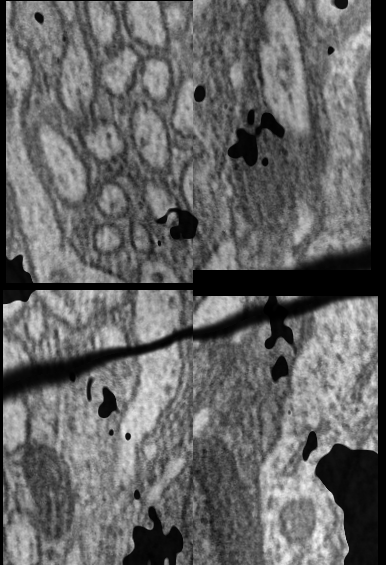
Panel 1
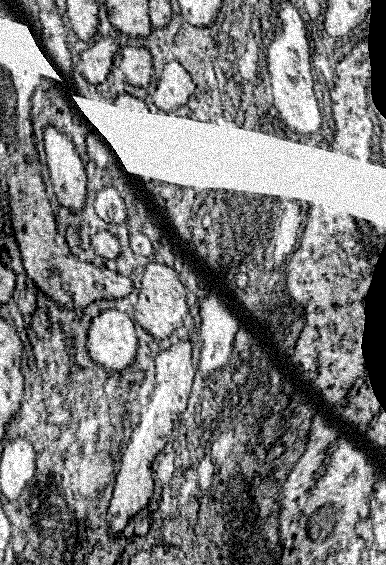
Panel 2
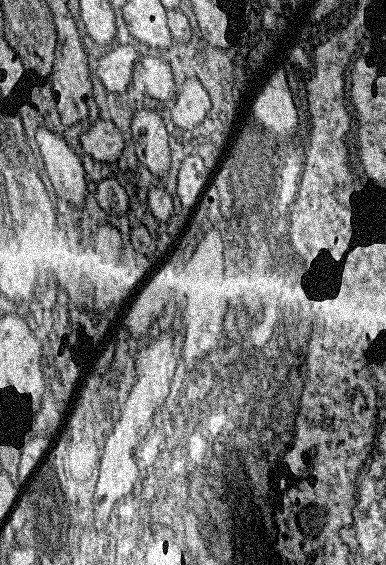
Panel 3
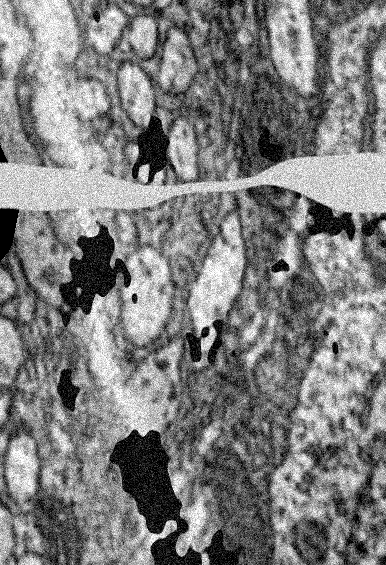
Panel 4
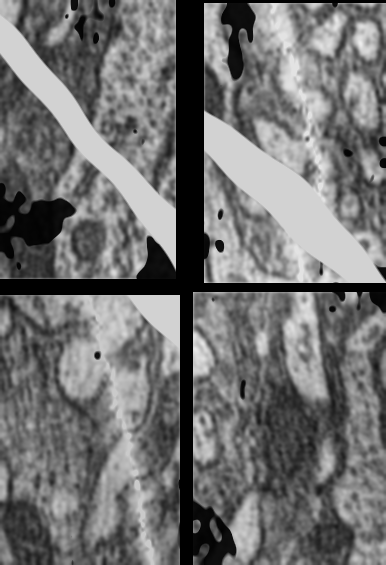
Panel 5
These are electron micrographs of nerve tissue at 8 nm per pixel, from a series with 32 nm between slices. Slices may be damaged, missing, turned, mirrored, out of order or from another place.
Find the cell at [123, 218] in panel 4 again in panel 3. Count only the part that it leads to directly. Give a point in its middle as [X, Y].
[142, 241]

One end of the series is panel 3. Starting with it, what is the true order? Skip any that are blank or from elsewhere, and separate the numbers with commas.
3, 2, 5, 1, 4

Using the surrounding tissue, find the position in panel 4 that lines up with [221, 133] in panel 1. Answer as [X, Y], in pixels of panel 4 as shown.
[228, 99]

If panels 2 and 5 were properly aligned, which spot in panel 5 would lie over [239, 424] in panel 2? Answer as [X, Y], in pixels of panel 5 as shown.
[11, 121]

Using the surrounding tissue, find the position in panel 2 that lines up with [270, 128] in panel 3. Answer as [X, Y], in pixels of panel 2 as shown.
[294, 130]

